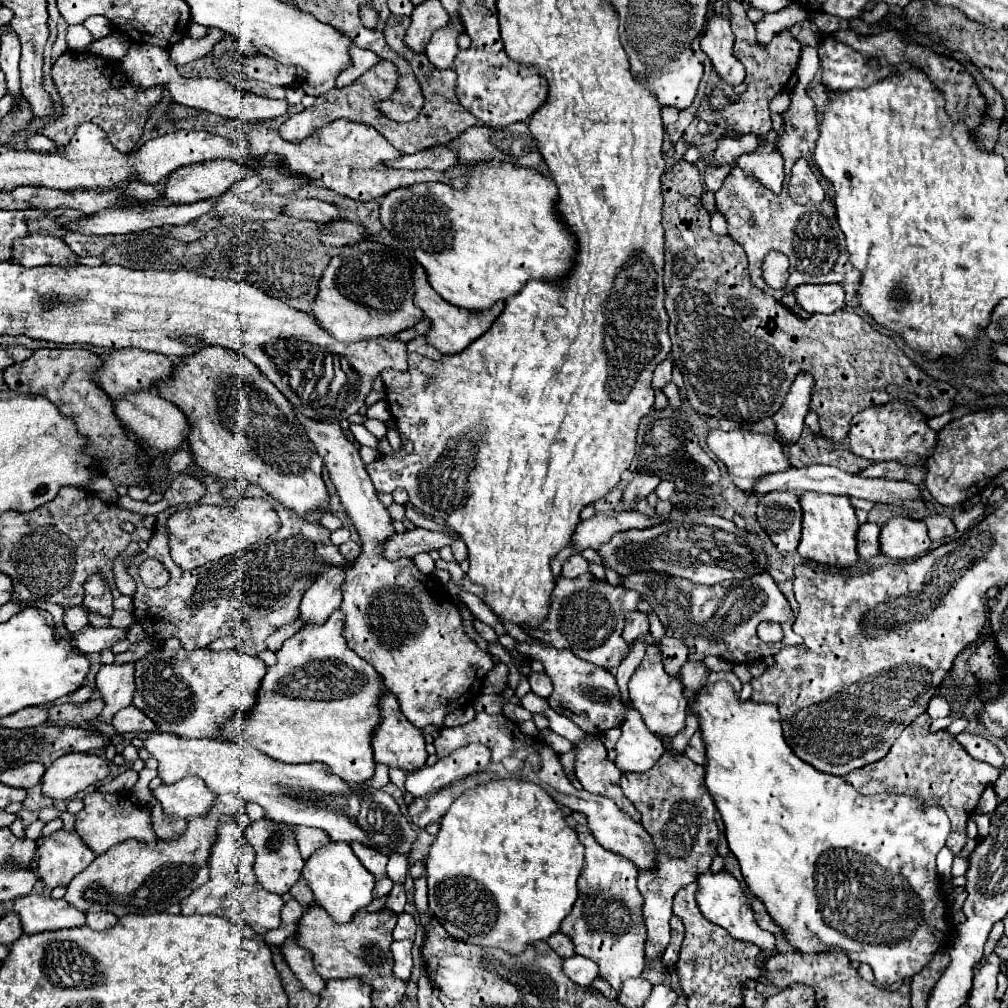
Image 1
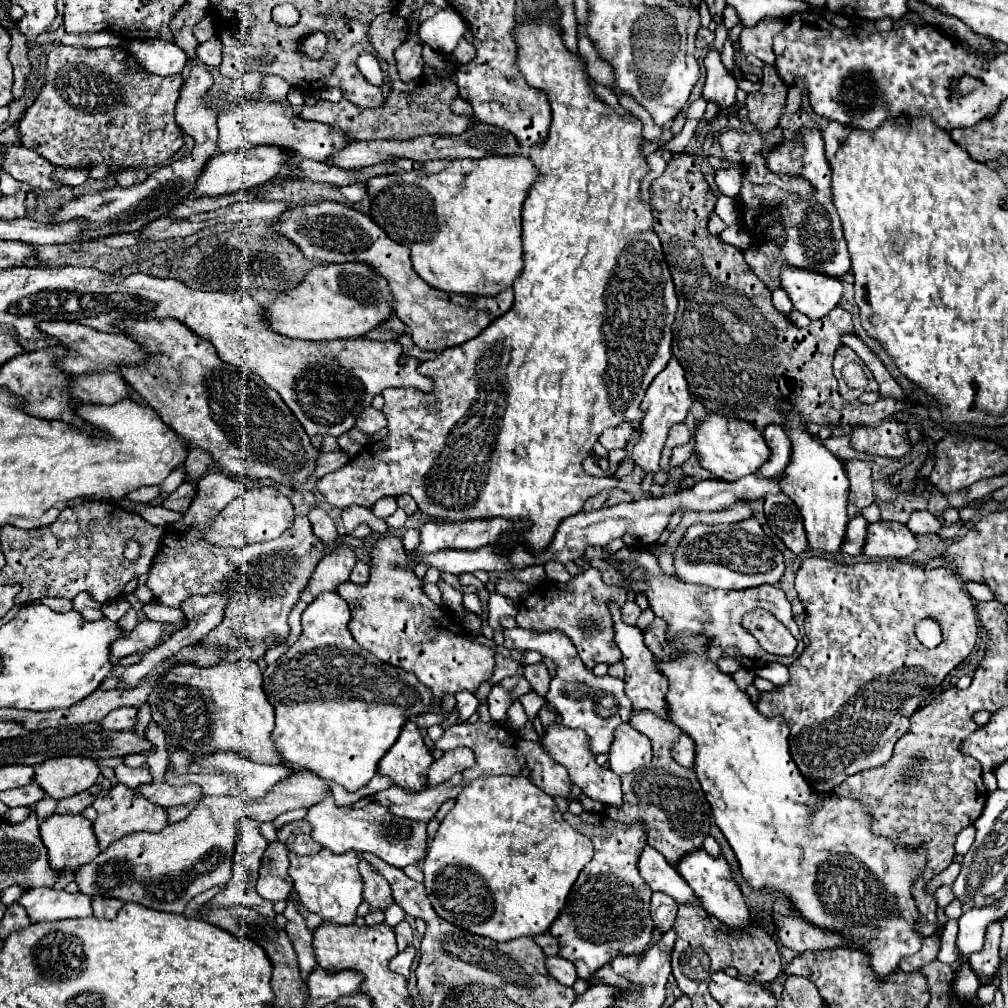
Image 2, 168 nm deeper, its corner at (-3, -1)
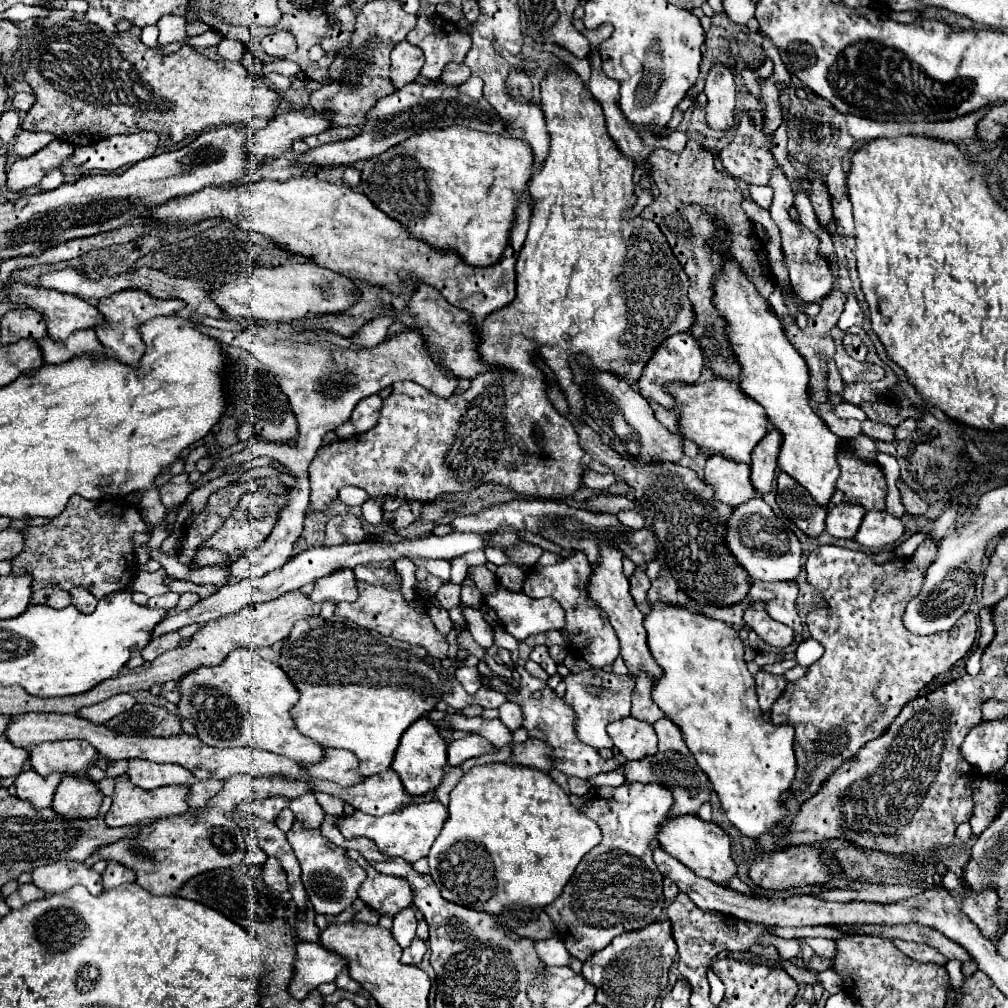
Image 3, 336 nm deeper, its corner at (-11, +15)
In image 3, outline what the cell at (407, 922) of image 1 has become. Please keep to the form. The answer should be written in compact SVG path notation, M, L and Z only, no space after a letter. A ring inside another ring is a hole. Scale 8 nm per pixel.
M404 908L400 914L394 916L392 934L402 948L410 946L410 942L416 938L416 916L412 908Z

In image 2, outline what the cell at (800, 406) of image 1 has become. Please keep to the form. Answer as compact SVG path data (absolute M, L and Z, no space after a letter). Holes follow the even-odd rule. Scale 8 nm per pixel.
M770 424L764 428L762 432L768 448L772 450L772 456L768 460L768 464L764 464L764 468L760 468L760 472L756 472L760 478L776 478L780 476L780 472L786 468L786 464L790 462L790 440L784 434L784 428Z

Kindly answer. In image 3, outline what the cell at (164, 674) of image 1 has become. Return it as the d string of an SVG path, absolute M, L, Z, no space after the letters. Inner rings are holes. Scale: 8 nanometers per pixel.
M238 648L218 666L200 666L182 676L176 690L180 692L176 714L190 720L196 728L196 736L208 746L252 746L302 764L322 758L324 750L314 740L296 732L288 714L298 700L294 684L282 668L264 660L256 650Z

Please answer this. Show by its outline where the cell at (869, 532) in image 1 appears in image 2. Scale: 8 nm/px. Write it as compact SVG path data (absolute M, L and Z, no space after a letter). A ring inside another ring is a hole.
M856 514L854 518L848 520L848 528L846 528L846 536L844 536L842 552L852 554L852 556L862 554L864 538L866 538L866 526L868 526L868 522L864 520L862 514Z

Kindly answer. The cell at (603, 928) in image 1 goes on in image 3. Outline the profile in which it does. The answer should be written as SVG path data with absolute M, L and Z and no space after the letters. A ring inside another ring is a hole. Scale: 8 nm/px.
M622 784L618 788L590 788L588 794L570 796L570 800L600 826L602 842L582 858L564 892L544 910L554 920L558 938L570 954L586 962L612 938L660 918L664 908L662 874L652 860L650 842L668 816L672 796L660 784L632 784L632 788Z

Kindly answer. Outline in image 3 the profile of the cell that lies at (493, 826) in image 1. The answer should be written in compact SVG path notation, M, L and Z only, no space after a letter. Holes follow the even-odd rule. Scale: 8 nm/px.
M492 762L474 766L450 792L448 820L428 854L428 862L438 890L448 902L470 904L472 910L488 914L502 914L504 908L512 904L530 908L546 908L552 904L564 890L564 884L570 880L582 856L600 840L598 824L570 804L566 792L548 772L520 764Z

